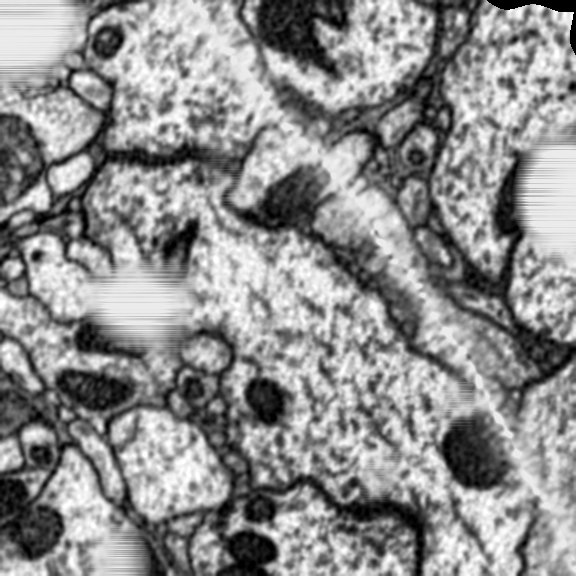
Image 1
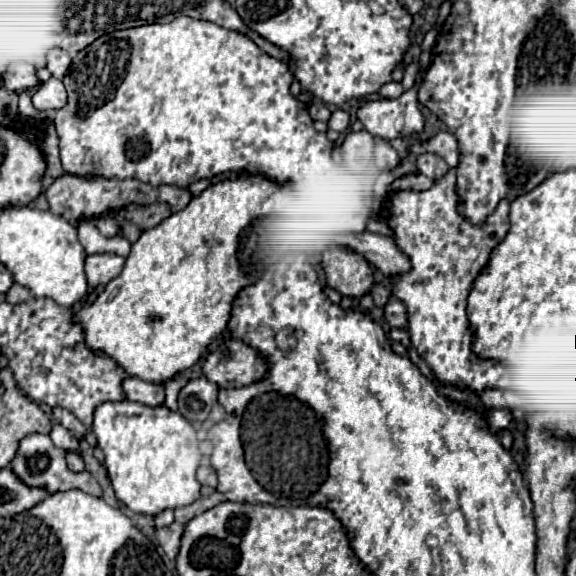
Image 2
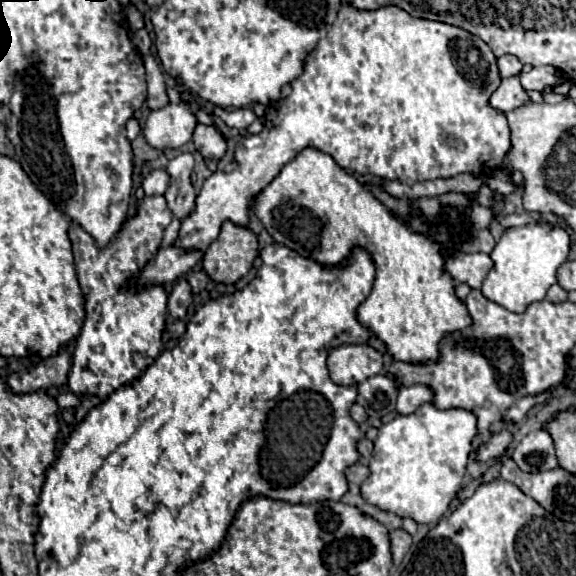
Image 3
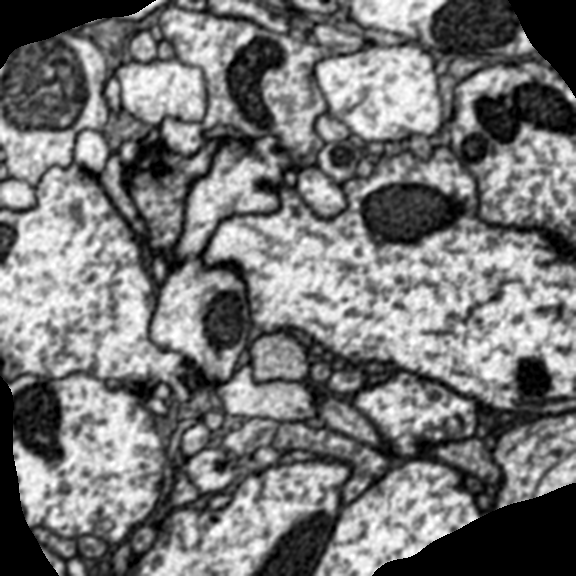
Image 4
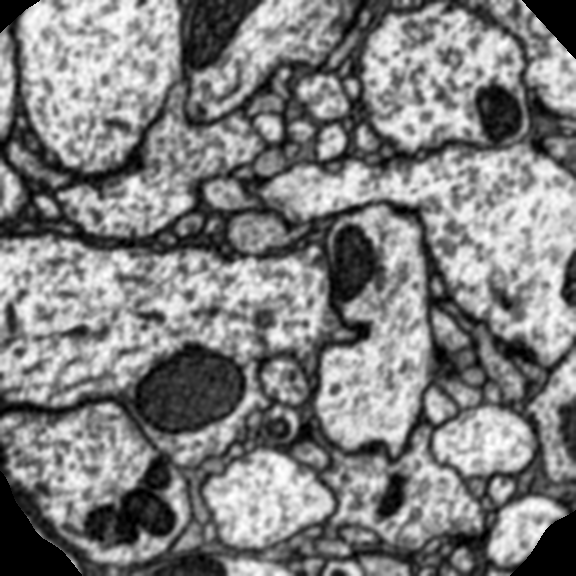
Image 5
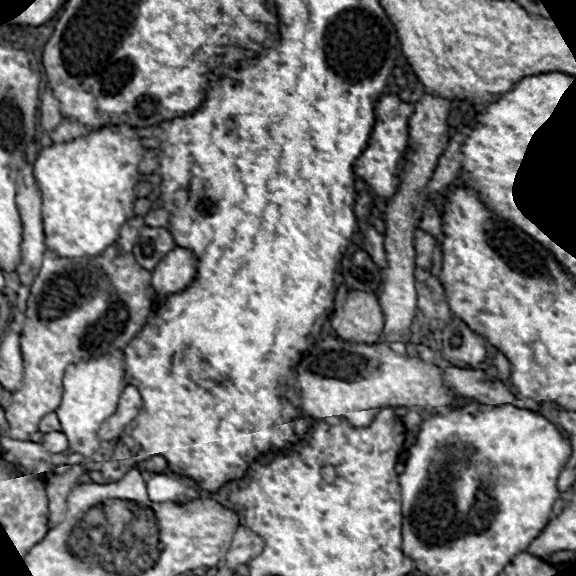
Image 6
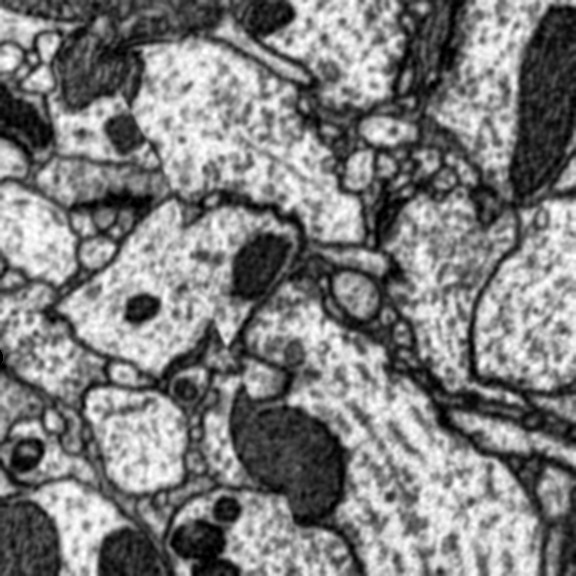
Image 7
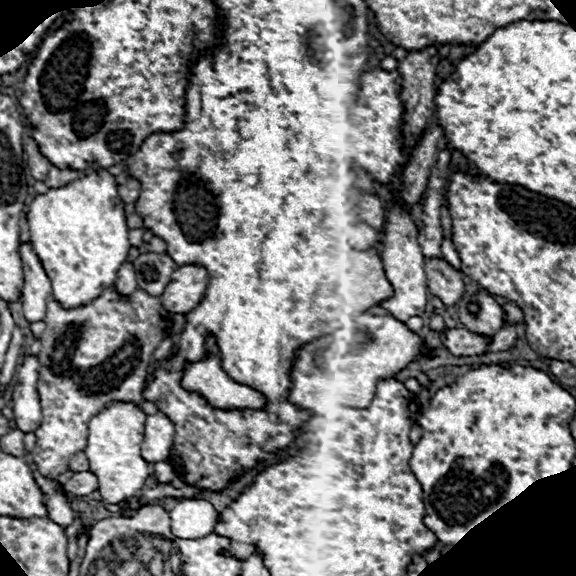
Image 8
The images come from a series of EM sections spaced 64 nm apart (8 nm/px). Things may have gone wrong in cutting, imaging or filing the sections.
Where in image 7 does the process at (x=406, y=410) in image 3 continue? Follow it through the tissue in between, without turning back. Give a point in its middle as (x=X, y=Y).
(x=119, y=374)

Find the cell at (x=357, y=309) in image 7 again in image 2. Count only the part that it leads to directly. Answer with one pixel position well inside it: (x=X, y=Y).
(x=350, y=275)

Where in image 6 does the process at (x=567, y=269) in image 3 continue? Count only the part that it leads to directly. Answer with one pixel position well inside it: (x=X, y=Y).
(x=56, y=442)

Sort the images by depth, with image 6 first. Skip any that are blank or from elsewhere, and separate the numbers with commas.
6, 1, 8, 4, 3, 5, 2, 7

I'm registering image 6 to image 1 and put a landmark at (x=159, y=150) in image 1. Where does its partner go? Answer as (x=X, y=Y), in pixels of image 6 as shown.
(x=261, y=463)

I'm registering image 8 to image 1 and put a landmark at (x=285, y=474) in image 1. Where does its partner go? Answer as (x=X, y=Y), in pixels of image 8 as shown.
(x=168, y=148)

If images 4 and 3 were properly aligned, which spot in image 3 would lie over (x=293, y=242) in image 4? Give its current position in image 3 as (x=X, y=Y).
(x=326, y=314)

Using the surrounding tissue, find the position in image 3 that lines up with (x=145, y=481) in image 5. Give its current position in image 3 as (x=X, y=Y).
(x=329, y=535)

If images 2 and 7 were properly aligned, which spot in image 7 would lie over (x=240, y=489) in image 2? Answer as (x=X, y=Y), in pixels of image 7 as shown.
(x=233, y=474)

